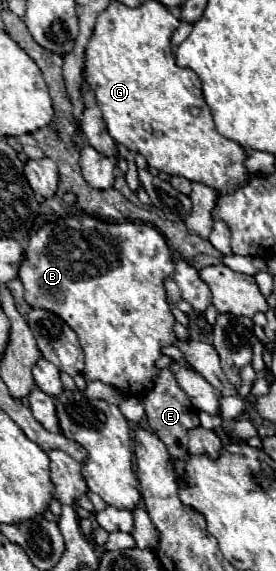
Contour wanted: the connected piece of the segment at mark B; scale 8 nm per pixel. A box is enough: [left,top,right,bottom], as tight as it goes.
[18,215,174,395]

